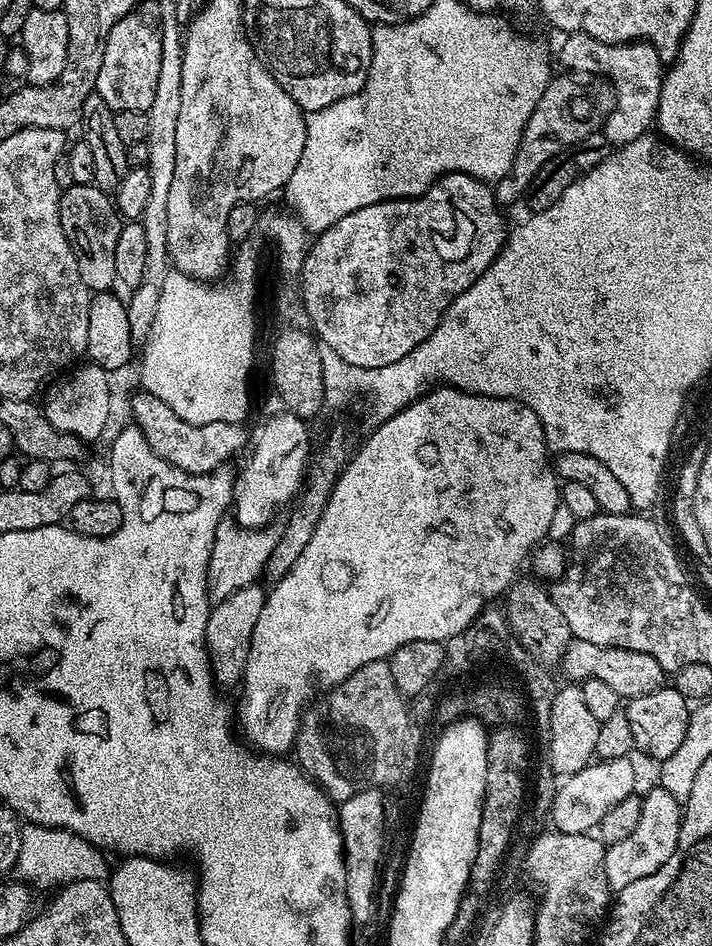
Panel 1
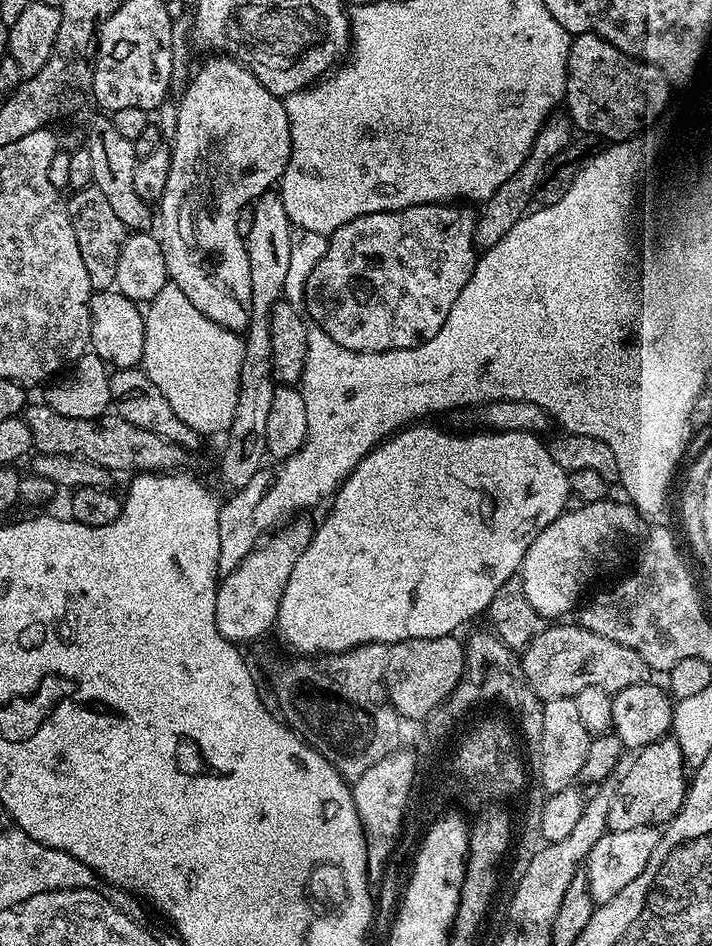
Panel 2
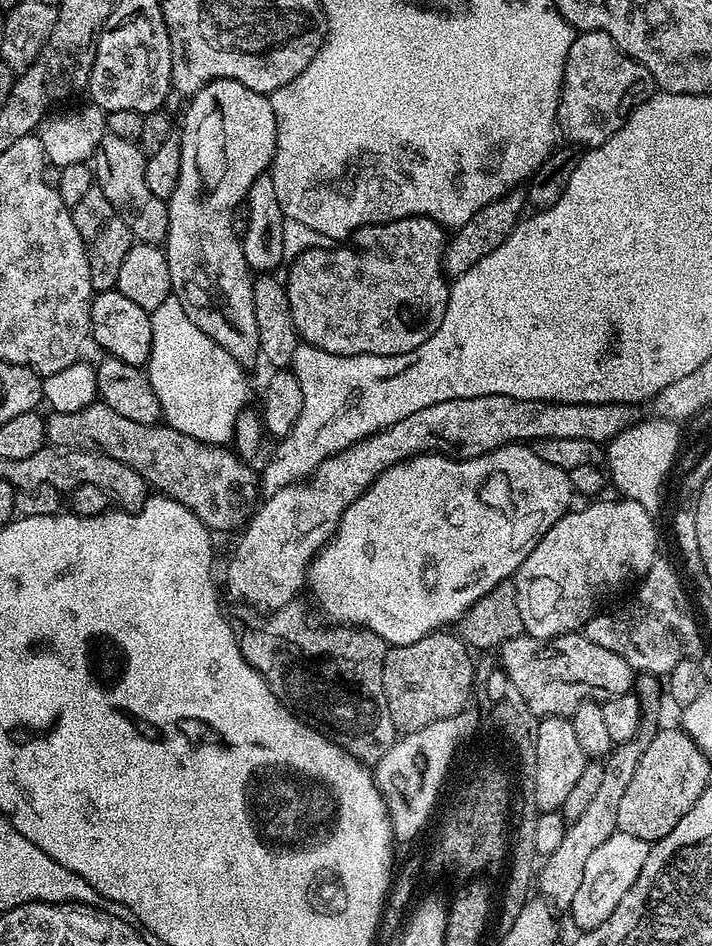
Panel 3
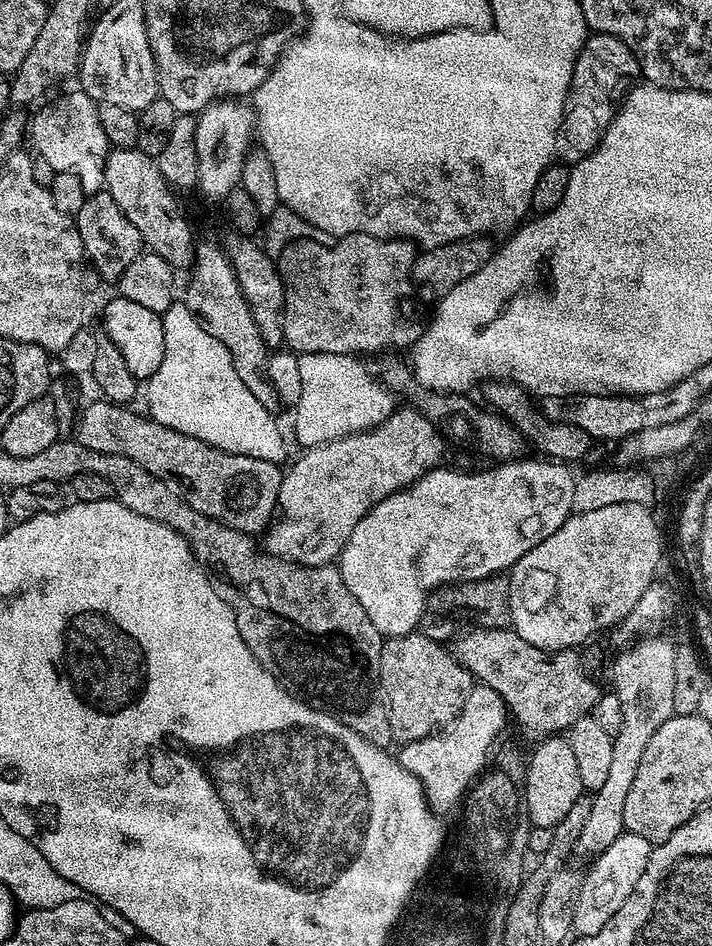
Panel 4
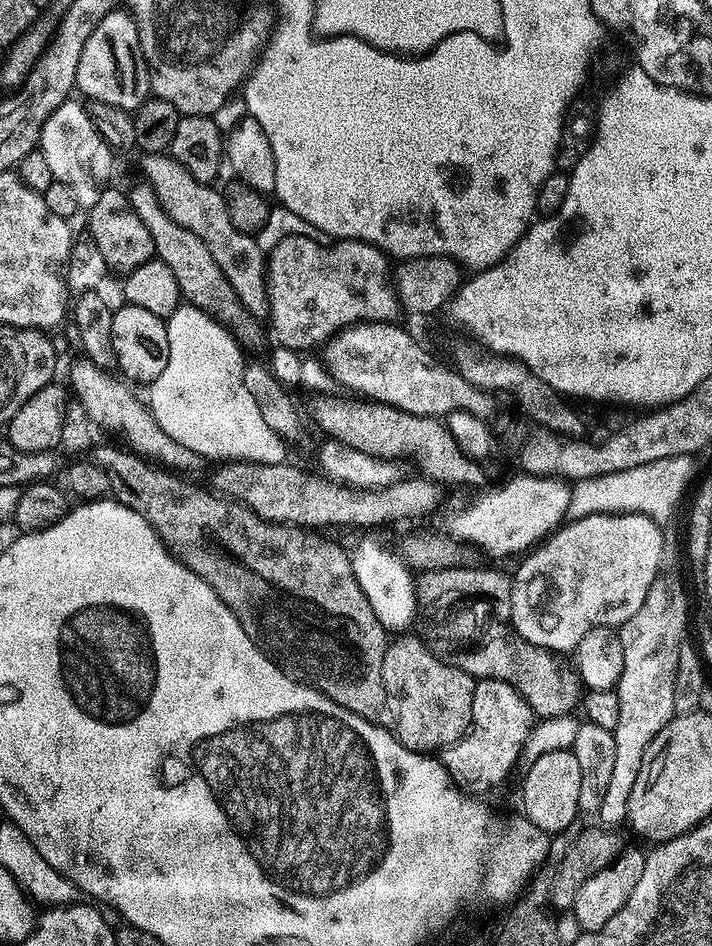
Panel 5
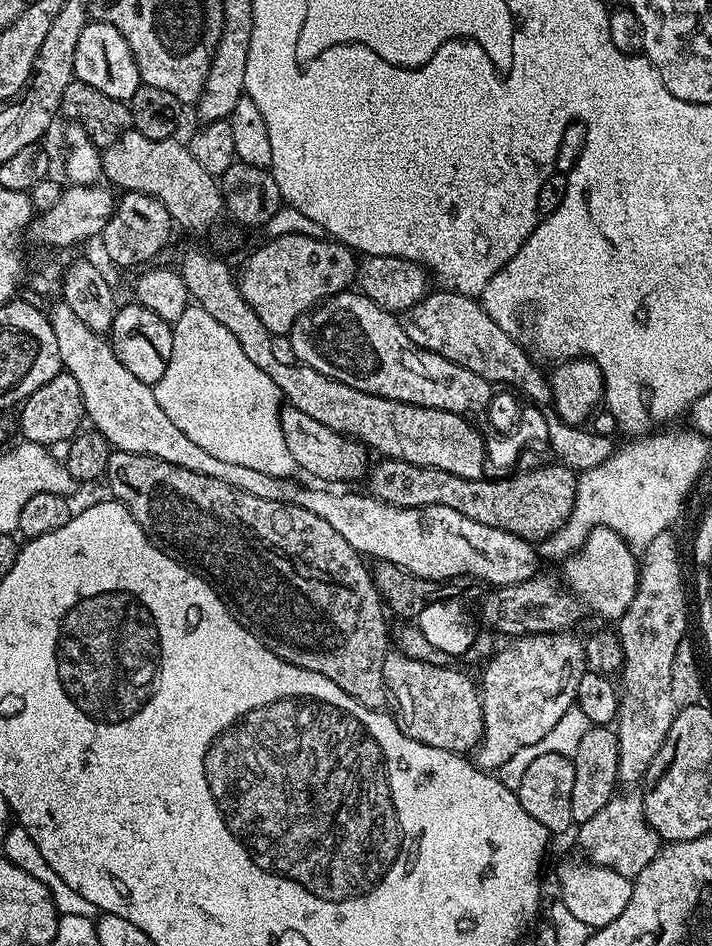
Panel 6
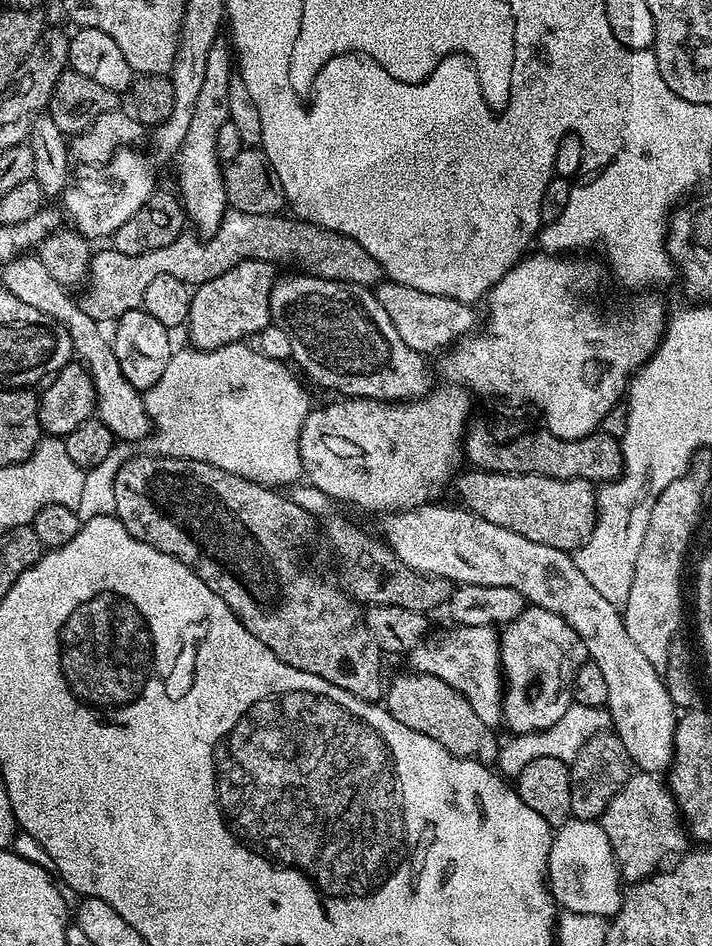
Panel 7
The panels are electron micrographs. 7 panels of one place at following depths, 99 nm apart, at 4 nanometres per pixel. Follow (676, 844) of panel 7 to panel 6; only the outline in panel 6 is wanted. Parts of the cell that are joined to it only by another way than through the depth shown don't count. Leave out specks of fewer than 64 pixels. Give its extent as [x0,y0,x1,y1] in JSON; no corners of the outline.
[576,790,662,880]

